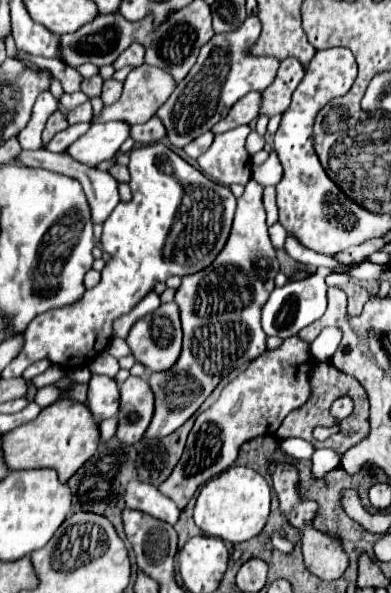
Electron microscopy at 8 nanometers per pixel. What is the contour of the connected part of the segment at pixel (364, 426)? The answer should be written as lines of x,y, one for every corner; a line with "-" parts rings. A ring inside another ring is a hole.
317,363
317,365
313,367
311,387
313,387
311,399
309,399
303,407
295,409
295,413
291,413
291,417
287,417
287,419
281,423
281,427
275,431
275,437
305,437
305,441
309,441
313,447
317,447
317,449
319,449
319,447
329,447
329,449
337,451
339,457
343,457
347,449
351,449
353,445
357,445
359,441
363,441
363,437
369,435
369,401
367,401
367,393
365,393
365,389
359,385
359,381
357,381
355,377
343,375
343,373
341,373
339,369
335,369
331,363
-
345,395
353,399
353,405
355,405
355,407
353,407
351,417
349,417
349,419
343,419
343,423
357,423
357,433
345,435
343,431
339,431
339,433
333,433
333,435
331,435
327,441
323,441
323,443
315,441
313,429
315,429
315,427
333,427
335,421
333,421
333,415
331,415
331,405
333,405
335,399
345,397

